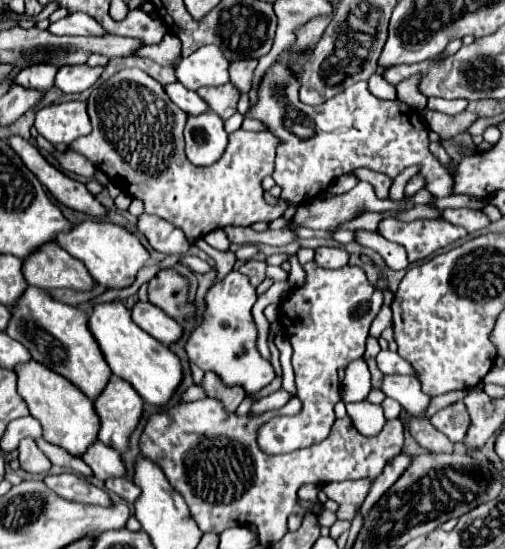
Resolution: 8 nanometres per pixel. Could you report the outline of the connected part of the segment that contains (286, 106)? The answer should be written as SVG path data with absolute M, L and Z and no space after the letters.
M271 65L259 87L259 103L245 115L263 121L269 131L281 139L273 173L273 179L283 189L281 199L289 203L305 203L327 191L335 177L359 167L395 179L411 165L421 165L421 173L425 173L425 188L435 197L452 194L453 177L441 161L431 155L427 125L419 111L397 99L377 99L369 93L365 81L344 89L343 93L327 100L321 107L303 105L297 97L298 89L299 81L293 81L285 69L273 69Z

